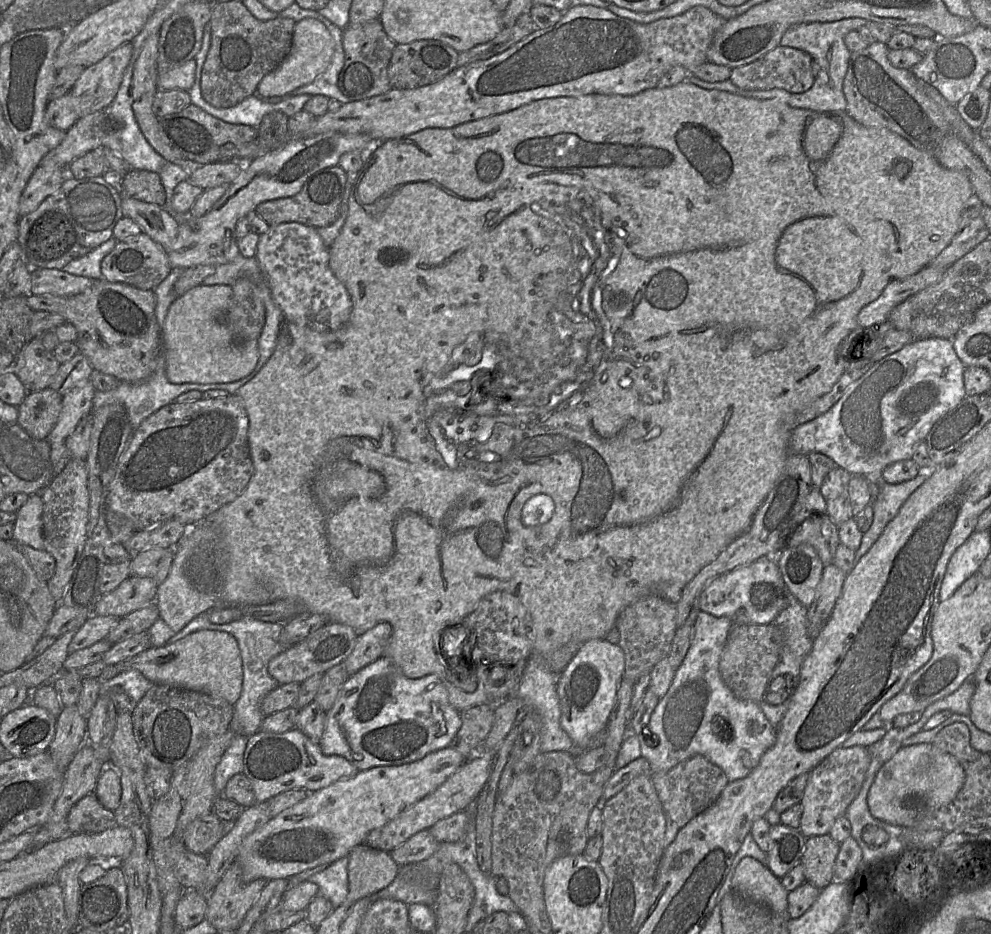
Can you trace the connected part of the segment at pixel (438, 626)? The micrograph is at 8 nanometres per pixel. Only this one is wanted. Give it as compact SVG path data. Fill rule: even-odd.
M684 80L684 81L682 81L682 82L680 82L680 83L678 83L678 84L676 84L676 85L674 85L674 86L670 86L670 87L666 87L666 88L658 88L658 87L654 87L654 88L650 88L650 89L647 89L647 90L644 90L644 91L642 91L642 92L640 92L640 93L638 93L638 94L635 94L635 95L631 95L631 96L621 96L621 95L603 95L603 94L589 94L589 95L583 95L583 96L579 96L579 97L554 97L554 98L544 98L544 99L540 99L540 100L536 100L536 101L533 101L533 102L531 102L531 103L528 103L528 104L525 104L525 105L522 105L522 106L520 106L520 107L519 107L519 108L516 108L516 109L514 109L514 110L511 110L511 111L508 111L508 112L504 112L504 113L501 113L501 114L496 114L496 115L493 115L493 116L489 116L489 117L485 117L485 118L481 118L481 119L478 119L478 120L473 120L473 121L469 121L469 122L465 122L465 123L462 123L462 124L459 124L459 125L457 125L457 126L454 126L454 127L451 127L451 128L425 128L425 129L423 129L423 130L420 130L420 131L418 131L418 132L415 132L415 133L412 133L412 134L410 134L410 135L407 135L407 136L404 136L404 137L401 137L401 138L395 138L395 139L390 139L390 140L387 140L387 141L384 141L384 142L381 142L381 143L379 143L379 144L377 144L377 145L373 145L373 146L374 146L374 147L373 147L373 148L372 148L372 149L371 149L371 150L370 150L370 151L368 151L368 152L367 152L367 161L366 161L366 163L365 163L365 165L364 165L364 167L363 167L363 168L362 168L362 169L361 169L361 170L360 170L360 171L359 171L359 172L357 172L357 179L356 179L356 182L355 182L355 184L354 184L354 186L353 186L353 188L352 188L352 191L351 191L351 194L350 194L350 197L349 197L349 203L348 203L348 216L347 216L347 219L346 219L346 221L345 221L345 224L344 224L344 226L343 226L343 228L342 228L342 230L341 230L341 232L340 232L340 234L339 234L339 235L338 235L338 236L337 236L337 238L336 238L336 239L335 239L335 241L334 241L334 242L333 242L333 244L332 244L332 245L331 245L331 247L330 247L330 248L329 248L329 251L330 251L330 260L329 260L329 265L330 265L330 268L331 268L331 270L332 270L332 271L333 271L333 273L334 273L334 274L335 274L335 276L336 276L336 277L337 277L337 278L338 278L338 279L339 279L339 280L340 280L340 281L341 281L341 282L342 282L342 283L343 283L343 284L344 284L344 285L345 285L345 287L346 287L346 289L347 289L347 290L348 290L348 292L349 292L349 294L350 294L350 297L351 297L351 302L352 302L352 307L351 307L351 312L350 312L350 316L349 316L349 320L348 320L348 321L347 321L347 323L346 323L346 324L345 324L345 325L344 325L344 326L342 326L342 327L341 327L341 328L339 328L339 329L337 329L337 330L335 330L335 331L327 331L327 332L319 332L319 331L315 331L315 330L313 330L313 329L311 329L311 328L309 328L309 327L308 327L308 326L304 326L304 325L299 325L299 324L297 324L297 323L294 323L294 322L291 322L291 321L287 321L287 320L285 320L285 319L284 319L284 318L283 318L283 320L282 320L282 322L281 322L281 325L280 325L280 330L279 330L279 334L278 334L278 337L277 337L277 343L276 343L276 347L275 347L275 350L274 350L274 352L273 352L273 353L272 353L272 355L271 355L271 356L270 356L270 358L269 358L269 359L268 359L268 361L267 361L267 362L266 362L266 363L265 363L265 364L264 364L264 365L263 365L263 366L262 366L262 368L261 368L261 369L260 369L260 370L259 370L259 371L258 371L258 372L257 372L257 373L256 373L256 374L255 374L255 375L254 375L254 376L253 376L253 378L252 378L252 379L250 379L250 380L249 380L249 381L247 381L247 382L246 382L246 383L245 383L245 384L244 384L244 385L243 385L243 386L242 386L242 387L240 387L240 388L239 388L239 389L238 389L238 390L237 390L237 392L236 392L236 394L237 394L237 395L238 395L238 396L239 396L239 397L240 397L240 398L241 398L241 399L242 399L242 400L243 400L243 403L244 403L244 406L245 406L245 409L246 409L246 412L247 412L247 415L248 415L248 418L249 418L249 423L248 423L248 443L249 443L249 449L250 449L250 457L251 457L251 460L252 460L252 463L253 463L253 475L252 475L252 477L251 477L251 479L250 479L250 481L249 481L249 483L248 483L248 485L247 485L247 486L246 486L246 488L245 488L245 489L244 489L244 491L243 491L243 492L242 492L242 493L241 493L241 494L240 494L240 495L239 495L239 496L238 496L238 497L237 497L237 498L235 498L235 499L234 499L234 500L233 500L233 501L232 501L232 502L229 502L229 503L227 503L227 504L225 504L225 505L223 505L223 506L221 506L221 507L220 507L220 508L219 508L219 509L217 509L217 510L216 510L216 511L214 511L214 512L212 512L212 513L211 513L211 514L209 514L209 515L208 515L208 516L206 516L206 517L205 517L205 518L204 518L204 519L203 519L203 520L204 520L204 521L206 521L206 522L207 522L207 523L208 523L208 525L209 525L209 526L210 526L210 527L211 527L211 528L212 528L212 529L214 529L214 530L215 530L215 531L216 531L216 532L217 532L217 533L220 533L220 537L221 537L221 540L222 540L222 543L223 543L223 586L222 586L222 595L221 595L221 603L222 603L222 604L223 604L223 605L230 605L230 606L242 606L242 605L263 605L263 604L268 604L268 603L271 603L271 602L276 602L276 601L279 601L279 600L290 600L290 601L296 601L296 602L297 602L297 603L298 603L298 604L299 604L299 605L300 605L300 606L301 606L301 608L302 608L302 611L301 611L301 613L300 613L300 614L302 614L302 613L303 613L303 612L308 612L308 613L314 613L314 614L319 614L319 615L321 615L321 616L323 616L323 617L325 617L325 618L326 618L326 619L327 619L327 621L329 621L329 622L338 622L338 623L342 623L342 624L345 624L345 625L348 625L348 626L350 626L350 627L351 627L351 628L353 628L353 629L354 629L354 630L355 630L355 631L356 631L356 632L357 632L357 634L358 634L358 636L359 636L359 635L361 635L361 634L363 634L363 633L364 633L364 632L365 632L365 631L367 631L367 630L369 630L369 629L371 629L371 628L373 628L373 627L374 627L374 626L376 626L376 625L377 625L377 624L379 624L379 623L383 623L383 622L386 622L386 623L389 623L389 624L390 624L390 625L391 625L391 627L392 627L392 633L391 633L391 636L390 636L390 639L389 639L389 641L388 641L388 643L387 643L387 645L386 645L386 648L385 648L385 651L384 651L384 654L383 654L383 655L382 655L382 656L385 656L385 657L387 657L387 658L389 658L389 659L390 659L390 660L391 660L391 661L392 661L392 662L393 662L393 663L394 663L394 664L395 664L395 665L396 665L396 666L397 666L397 667L398 667L398 668L399 668L399 669L400 669L400 670L401 670L401 672L402 672L402 673L403 673L403 674L404 674L404 675L405 675L405 676L406 676L406 677L408 677L408 678L411 678L411 679L419 679L419 678L422 678L422 677L424 677L424 676L426 676L426 675L429 675L429 674L435 674L435 675L437 675L437 676L438 676L438 677L439 677L439 678L440 678L440 680L441 680L441 682L442 682L442 684L443 684L443 685L444 685L444 687L445 687L445 689L446 689L446 690L447 690L447 693L448 693L448 699L449 699L449 701L450 701L450 704L451 704L451 705L452 705L452 706L453 706L453 707L454 707L454 708L455 708L455 709L457 709L457 710L458 710L458 711L459 711L459 712L461 712L461 711L463 711L463 710L465 710L465 709L468 709L468 708L470 708L470 707L473 707L473 706L478 706L478 705L489 705L489 706L497 706L497 705L499 705L499 704L501 704L501 703L503 703L503 702L505 702L505 701L506 701L506 700L508 700L508 699L509 699L509 698L511 698L511 697L517 697L517 696L516 696L516 680L504 680L504 682L498 682L498 681L496 681L496 680L493 680L493 679L492 679L492 678L491 678L491 672L490 672L490 669L489 669L489 666L488 666L488 663L487 663L487 660L486 660L486 658L485 658L485 656L484 656L484 654L483 654L483 652L482 652L482 651L479 651L479 649L474 649L474 646L473 646L473 645L472 645L472 644L471 644L471 643L468 643L468 641L466 641L466 643L465 643L465 644L464 644L464 646L463 646L463 648L462 648L462 652L463 652L463 655L461 655L461 656L460 656L460 655L456 655L456 656L454 656L454 657L448 657L448 656L447 656L447 655L446 655L446 654L445 654L445 651L443 651L443 636L444 636L444 635L445 635L445 634L446 634L446 635L451 635L451 636L453 636L453 635L454 635L454 634L462 634L462 628L463 628L463 632L465 632L465 631L466 631L466 630L467 630L467 629L465 629L465 628L467 628L467 627L462 627L462 626L466 626L466 620L465 620L465 618L466 618L466 617L467 617L467 616L468 616L468 615L469 615L469 614L471 614L471 613L472 613L472 612L473 612L473 611L474 611L474 609L475 609L475 608L476 608L476 606L477 606L477 604L478 604L478 603L479 603L479 601L480 601L480 600L481 600L481 599L482 599L482 598L484 598L484 597L485 597L485 596L487 596L487 595L488 595L488 594L490 594L490 593L493 593L493 592L496 592L496 591L503 591L503 592L508 592L508 593L511 593L511 594L513 594L513 595L515 595L515 596L517 596L517 597L518 597L518 598L519 598L519 600L520 600L520 601L521 601L521 602L522 602L522 603L523 603L523 604L524 604L524 606L525 606L525 607L526 607L526 608L527 608L527 610L528 610L528 611L529 611L529 613L530 613L530 615L531 615L531 617L532 617L532 621L533 621L533 625L534 625L534 642L533 642L533 654L537 654L537 655L539 655L539 656L540 656L540 657L542 657L542 658L543 658L543 659L544 659L544 660L545 660L545 661L546 661L546 663L547 663L547 666L548 666L548 668L549 668L549 669L550 669L550 670L551 670L551 671L552 671L552 672L554 672L554 673L556 673L556 674L560 674L560 673L561 673L561 672L562 672L562 671L563 671L563 670L564 670L564 669L565 669L565 667L566 667L566 666L567 666L567 665L568 665L568 664L569 664L569 662L570 662L570 661L571 661L571 660L572 660L572 658L573 658L573 657L574 657L574 655L575 655L575 654L576 654L576 653L577 653L577 651L578 651L578 650L579 650L579 649L580 649L580 647L581 647L581 646L582 646L582 645L583 645L583 644L584 644L584 643L585 643L585 642L587 642L587 641L589 641L589 640L592 640L592 639L604 639L604 638L605 638L605 635L606 635L606 634L607 634L607 633L608 633L608 632L609 632L609 631L611 631L611 630L612 630L612 629L613 629L613 628L614 628L614 627L615 627L615 624L616 624L616 621L617 621L617 618L618 618L618 616L619 616L619 614L620 614L620 613L621 613L621 612L622 612L622 611L623 611L623 610L624 610L624 609L625 609L625 608L626 608L626 607L628 607L628 606L629 606L629 605L631 605L631 604L633 604L633 603L634 603L634 602L635 602L635 601L637 601L637 600L639 600L639 599L641 599L641 598L643 598L643 597L645 597L645 596L647 596L647 595L652 595L652 594L651 594L651 592L652 592L652 590L653 590L653 588L654 588L654 587L655 587L655 586L656 586L656 585L657 585L657 584L660 584L660 583L671 583L671 584L674 584L674 585L678 585L678 586L679 586L679 587L682 587L682 588L684 588L684 587L685 587L685 586L686 586L686 585L687 585L687 584L688 584L688 583L689 583L689 582L690 582L690 581L692 581L692 579L693 579L693 578L694 578L694 577L695 577L695 576L696 576L696 575L697 575L697 574L698 574L698 573L699 573L699 572L700 572L700 571L701 571L701 570L702 570L702 569L703 569L703 568L704 568L704 567L705 567L705 566L707 566L707 565L708 565L708 564L709 564L709 563L711 563L711 562L712 562L712 561L714 561L714 560L715 560L715 559L716 559L716 558L717 558L717 557L718 557L718 556L719 556L719 555L720 555L720 554L721 554L721 552L723 552L723 551L724 551L724 550L725 550L725 549L726 549L726 548L727 548L727 547L728 547L728 546L729 546L729 545L730 545L730 544L731 544L731 543L732 543L732 542L733 542L733 541L734 541L734 540L735 540L735 539L737 539L737 538L738 538L738 537L739 537L739 536L741 536L741 535L742 535L742 534L744 534L744 533L745 533L745 532L746 532L746 531L747 531L747 530L748 530L748 529L749 529L749 527L750 527L750 526L751 526L751 524L752 524L752 521L753 521L753 518L754 518L754 515L755 515L755 514L756 514L756 512L757 512L757 510L758 510L758 509L759 509L759 507L760 507L760 506L761 506L761 505L762 505L762 503L763 503L763 502L764 502L764 500L765 500L765 499L766 499L766 497L767 497L767 495L768 495L768 494L769 494L769 492L770 492L770 491L771 491L771 489L772 489L772 488L773 488L773 486L774 486L774 484L775 484L775 482L776 482L776 481L777 481L777 479L778 479L778 478L779 478L779 476L780 476L780 475L781 475L781 473L782 473L782 471L783 471L783 469L784 469L784 467L785 467L785 464L786 464L786 462L787 462L787 458L788 458L788 455L789 455L789 450L788 450L788 444L789 444L789 440L790 440L790 436L791 436L791 433L792 433L792 431L793 431L793 429L794 429L794 428L796 428L796 427L797 427L797 426L795 426L795 427L793 427L793 416L794 416L794 415L795 415L795 413L796 413L796 412L798 412L798 411L800 411L800 410L802 410L802 409L803 409L803 408L805 408L805 407L807 407L807 406L808 406L808 405L810 405L810 404L811 404L811 403L813 403L813 402L814 402L814 401L815 401L815 400L816 400L816 399L818 399L818 398L819 398L819 397L821 397L821 396L822 396L822 395L824 395L824 394L826 394L826 393L828 393L828 392L829 392L829 391L830 391L830 390L831 390L831 389L832 389L832 387L833 387L833 385L834 385L834 384L835 384L835 383L836 383L836 382L837 382L837 381L838 381L838 379L839 379L839 378L840 378L840 377L841 377L841 375L842 375L842 374L843 374L843 373L844 373L844 372L845 372L845 371L846 371L846 369L847 369L847 366L848 366L848 364L849 364L849 362L850 362L850 361L851 361L851 360L852 360L852 359L853 359L853 358L854 358L854 357L853 357L853 352L852 352L852 347L853 347L853 346L854 346L854 345L855 345L855 344L856 344L856 343L857 343L857 342L858 342L858 341L859 341L859 340L861 340L861 339L862 339L862 338L863 338L863 337L857 337L857 338L856 338L856 339L855 339L855 340L854 340L854 341L852 341L852 342L851 342L851 343L849 343L849 344L848 344L848 345L847 345L847 346L846 346L846 348L845 348L845 352L848 352L848 354L849 354L849 356L847 356L847 358L845 358L845 357L844 357L844 356L843 356L843 353L842 353L842 352L841 352L841 350L840 350L840 346L841 346L841 343L842 343L842 341L843 341L843 340L844 340L844 339L845 339L845 338L847 338L847 337L848 337L848 336L849 336L849 335L850 335L850 336L852 336L852 335L853 335L853 334L854 334L854 333L857 333L857 332L862 332L862 331L860 331L860 327L859 327L859 325L858 325L858 322L857 322L857 316L858 316L858 314L859 314L859 312L860 312L860 310L861 310L861 309L862 309L862 308L863 308L863 307L864 307L864 306L866 306L866 305L867 305L867 304L869 304L869 303L871 303L871 302L872 302L872 301L874 301L874 300L876 300L876 299L877 299L877 298L878 298L878 297L879 297L879 296L880 296L880 295L881 295L881 293L882 293L882 292L883 292L883 290L884 290L884 289L885 289L885 287L886 287L886 286L887 286L887 285L888 285L888 284L889 284L889 283L890 283L890 282L892 282L892 281L896 281L896 280L900 280L900 279L904 279L904 278L906 278L906 277L909 277L909 276L911 276L911 275L914 275L914 274L916 274L916 273L918 273L918 272L919 272L919 271L921 271L921 270L922 270L922 269L923 269L923 268L925 268L925 267L926 267L926 266L928 266L928 265L929 265L929 264L930 264L930 262L931 262L931 261L932 261L932 260L933 260L933 259L934 259L934 258L936 258L936 257L937 257L937 256L938 256L938 255L939 255L939 254L940 254L940 253L941 253L941 252L942 252L942 251L943 251L943 250L944 250L944 249L945 249L945 248L946 248L946 247L947 247L947 246L948 246L948 245L949 245L949 244L950 244L950 243L951 243L951 241L952 241L952 239L953 239L953 238L954 238L954 236L955 236L955 235L956 235L956 233L957 233L957 231L958 231L958 226L959 226L959 223L960 223L960 220L961 220L961 215L962 215L962 213L963 213L963 211L964 211L964 210L965 210L965 209L967 209L967 208L968 208L968 201L969 201L969 199L970 199L970 198L971 198L971 197L972 197L972 196L973 196L973 194L974 194L974 192L973 192L973 188L972 188L972 185L971 185L971 183L970 183L970 180L969 180L969 178L968 178L968 177L967 177L967 175L966 175L966 174L964 174L964 173L963 173L963 172L960 172L960 171L956 171L956 170L950 170L950 169L947 169L947 168L945 168L945 167L943 167L943 166L942 166L942 165L941 165L941 164L940 164L940 163L939 163L939 162L938 162L938 160L937 160L937 159L936 159L936 158L935 158L935 157L933 157L933 156L931 156L931 155L930 155L930 154L928 154L928 153L927 153L927 152L925 152L925 151L922 151L922 150L920 150L920 149L918 149L918 148L916 148L916 147L915 147L915 146L913 146L913 145L912 145L912 144L911 144L911 143L910 143L910 142L909 142L909 141L908 141L908 140L906 140L906 139L905 139L905 138L903 138L903 137L902 137L902 136L900 136L900 135L898 135L898 134L897 134L897 133L894 133L894 132L892 132L892 131L890 131L890 130L889 130L889 129L887 129L887 128L880 128L880 127L866 127L866 126L863 126L863 125L861 125L861 124L859 124L859 123L858 123L858 122L856 122L856 121L855 121L855 120L854 120L854 119L853 119L853 118L852 118L852 117L851 117L851 116L850 116L850 115L848 115L848 114L847 114L847 112L846 112L846 111L844 111L844 112L837 112L837 113L819 113L819 112L814 112L814 111L811 111L811 110L807 110L807 109L800 109L800 108L792 108L792 107L790 107L790 106L788 106L788 105L787 105L787 104L785 104L785 103L783 103L783 102L781 102L781 101L778 101L778 100L775 100L775 99L771 99L771 100L759 100L759 99L753 99L753 98L746 98L746 97L742 97L742 96L739 96L739 95L735 95L735 94L731 94L731 93L729 93L729 92L726 92L726 91L721 91L721 90L707 90L707 89L703 89L703 88L700 88L700 87L698 87L698 86L696 86L696 85L694 85L694 84L692 84L692 83L690 83L690 82L689 82L689 81L687 81L687 80ZM484 346L493 346L493 347L494 347L494 348L495 348L495 349L496 349L496 351L497 351L497 354L500 354L500 355L501 355L501 356L502 356L502 357L503 357L503 360L505 360L505 361L508 361L508 364L509 364L509 365L508 365L508 367L506 367L506 366L501 366L501 367L496 367L496 368L495 368L495 370L479 370L479 369L476 369L476 370L474 370L474 372L473 372L473 371L471 371L471 369L472 369L472 367L477 367L477 366L478 366L478 365L479 365L479 363L480 363L480 361L482 361L482 357L483 357L483 356L484 356ZM556 360L557 360L557 363L558 363L558 362L559 362L559 363L560 363L560 364L558 364L558 365L556 365L556 366L555 366L555 368L554 368L554 375L547 375L547 376L548 376L548 378L547 378L547 379L546 379L546 381L535 381L535 379L537 379L537 378L539 378L539 377L541 377L541 376L542 376L542 375L543 375L543 374L544 374L544 372L545 372L545 371L546 371L546 369L548 369L548 368L552 368L552 367L553 367L553 366L554 366L554 363L555 363L555 361L556 361ZM476 372L488 372L488 373L489 373L489 378L488 378L488 381L486 381L486 382L484 382L484 383L483 383L483 384L482 384L482 392L479 392L479 396L476 396L476 397L472 397L472 396L471 396L471 394L472 394L472 387L471 387L471 384L470 384L470 381L471 381L471 379L472 379L472 377L473 377L473 376L474 376L474 375L475 375L475 374L476 374ZM564 380L568 380L568 382L578 382L578 383L580 383L580 388L578 388L578 389L577 389L577 390L575 390L575 391L574 391L574 392L573 392L573 393L572 393L572 395L571 395L571 397L567 397L567 398L566 398L566 400L563 400L563 401L562 401L562 402L560 402L560 403L559 403L559 404L558 404L558 405L557 405L557 406L556 406L556 407L555 407L555 408L554 408L554 410L553 410L553 411L552 411L552 412L550 412L550 413L549 413L549 414L548 414L548 415L547 415L547 416L545 416L545 417L542 417L542 416L540 416L540 415L534 415L534 414L533 414L533 415L527 415L527 414L521 414L521 413L519 413L519 412L515 412L515 411L513 411L513 409L514 409L514 408L517 408L517 407L522 407L522 406L523 406L523 405L527 405L527 406L537 406L537 407L542 407L542 406L545 406L545 405L547 405L547 404L548 404L548 403L549 403L549 401L550 401L550 396L549 396L549 395L550 395L550 393L551 393L551 392L552 392L552 391L553 391L553 390L554 390L554 389L556 389L556 387L557 387L557 385L559 385L559 384L560 384L560 383L561 383L561 382L562 382L562 381L564 381ZM489 393L490 393L490 394L491 394L491 395L493 395L493 396L494 396L494 397L497 397L497 398L506 398L506 399L510 399L510 400L511 400L511 402L522 402L522 403L513 403L513 404L503 404L503 405L502 405L502 408L497 408L497 409L496 409L496 411L495 411L495 412L493 412L493 413L491 413L491 414L489 414L489 415L485 415L485 414L483 414L483 415L481 415L481 414L479 414L479 411L478 411L478 405L477 405L477 404L475 404L475 403L479 403L479 402L481 402L481 400L483 400L483 397L488 397L488 396L489 396ZM519 422L525 422L525 423L531 423L531 422L536 422L536 423L534 423L534 424L532 424L532 425L530 425L530 426L529 426L529 427L522 427L522 426L520 426L520 425L519 425ZM472 658L473 658L473 659L474 659L474 660L475 660L475 662L476 662L476 663L477 663L477 671L476 671L476 669L475 669L475 666L474 666L474 665L472 665L472 664L469 664L469 663L470 663L470 662L471 662L471 661L472 661ZM454 660L457 660L457 661L458 661L458 662L459 662L459 664L458 664L458 665L457 665L457 666L454 666L454 665L453 665L453 663L452 663L452 661L454 661ZM471 680L475 680L475 682L476 682L476 689L475 689L475 690L474 690L474 691L473 691L473 692L467 692L467 691L464 691L464 690L463 690L463 689L462 689L462 688L460 688L460 687L462 687L462 685L464 685L464 686L467 686L467 685L468 685L468 683L469 683L469 681L471 681Z

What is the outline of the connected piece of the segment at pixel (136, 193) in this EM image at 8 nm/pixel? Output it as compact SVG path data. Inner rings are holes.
M130 168L118 181L118 188L126 197L161 207L165 203L165 190L159 174L155 172Z

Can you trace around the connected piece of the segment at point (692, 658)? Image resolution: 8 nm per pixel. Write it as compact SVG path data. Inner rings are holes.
M700 611L694 624L694 638L683 662L676 669L667 693L659 699L646 730L637 736L641 757L649 762L652 774L666 772L694 755L702 755L720 767L728 781L733 782L746 777L751 771L742 762L742 750L751 755L753 770L759 764L762 755L775 744L777 729L766 718L759 703L736 697L721 678L719 663L731 629L731 618L716 617ZM721 717L725 723L720 728L720 724L715 722L715 718Z

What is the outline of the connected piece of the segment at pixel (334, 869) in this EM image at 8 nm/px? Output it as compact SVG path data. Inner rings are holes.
M342 857L307 880L318 885L318 895L327 898L334 908L342 905L348 895L348 864L348 857Z

